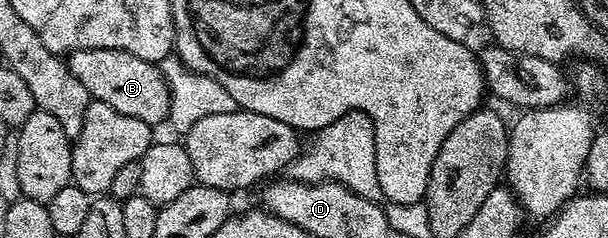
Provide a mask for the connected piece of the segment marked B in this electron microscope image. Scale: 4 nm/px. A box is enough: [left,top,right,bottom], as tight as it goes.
[65,48,170,128]

